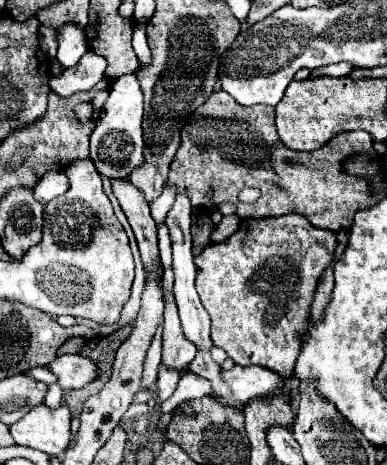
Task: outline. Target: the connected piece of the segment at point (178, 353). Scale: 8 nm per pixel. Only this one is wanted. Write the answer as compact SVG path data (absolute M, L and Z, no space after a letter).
M173 268L163 272L163 293L165 296L165 316L163 316L163 362L171 368L185 368L197 352L197 346L191 344L179 324L177 306L173 294L174 272Z

